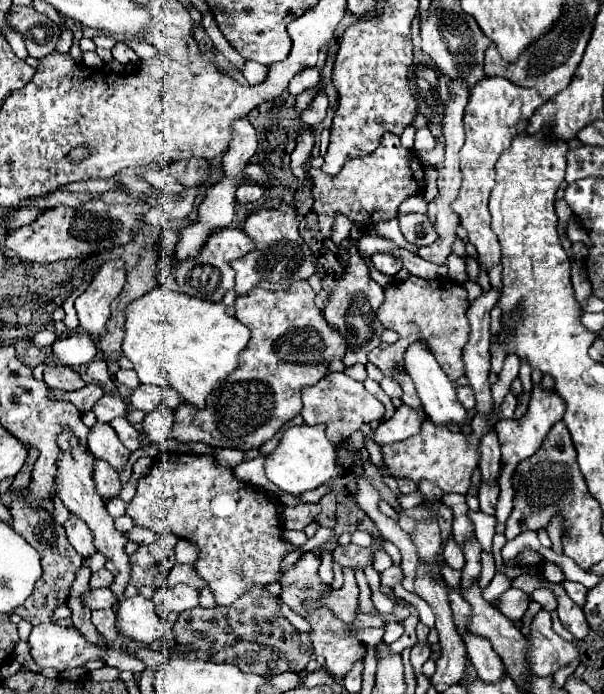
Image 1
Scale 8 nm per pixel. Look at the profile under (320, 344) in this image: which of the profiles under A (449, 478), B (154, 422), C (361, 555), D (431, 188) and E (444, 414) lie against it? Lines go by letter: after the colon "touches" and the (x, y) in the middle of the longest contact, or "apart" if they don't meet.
A: apart
B: touches (172, 423)
C: apart
D: apart
E: apart

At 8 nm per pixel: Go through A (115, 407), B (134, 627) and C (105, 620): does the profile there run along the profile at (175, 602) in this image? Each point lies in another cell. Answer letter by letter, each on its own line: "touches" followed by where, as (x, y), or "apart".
A: apart
B: touches (155, 610)
C: apart

